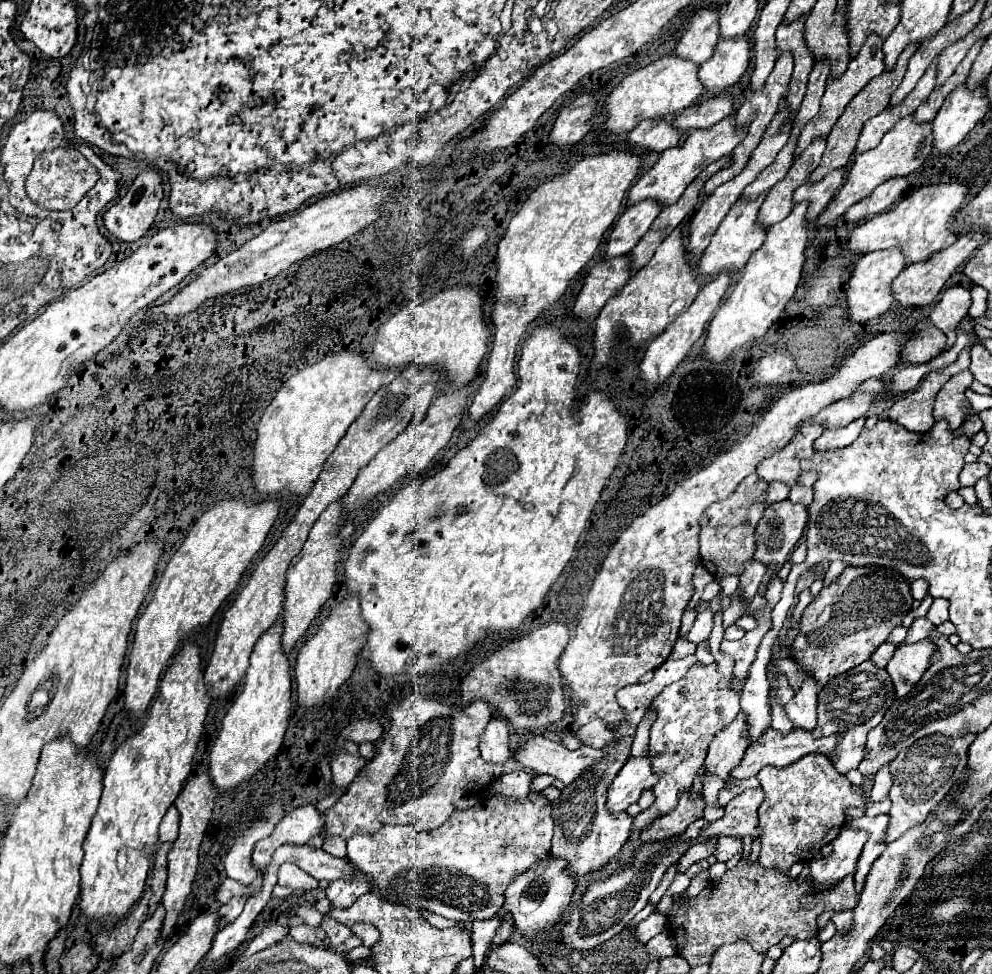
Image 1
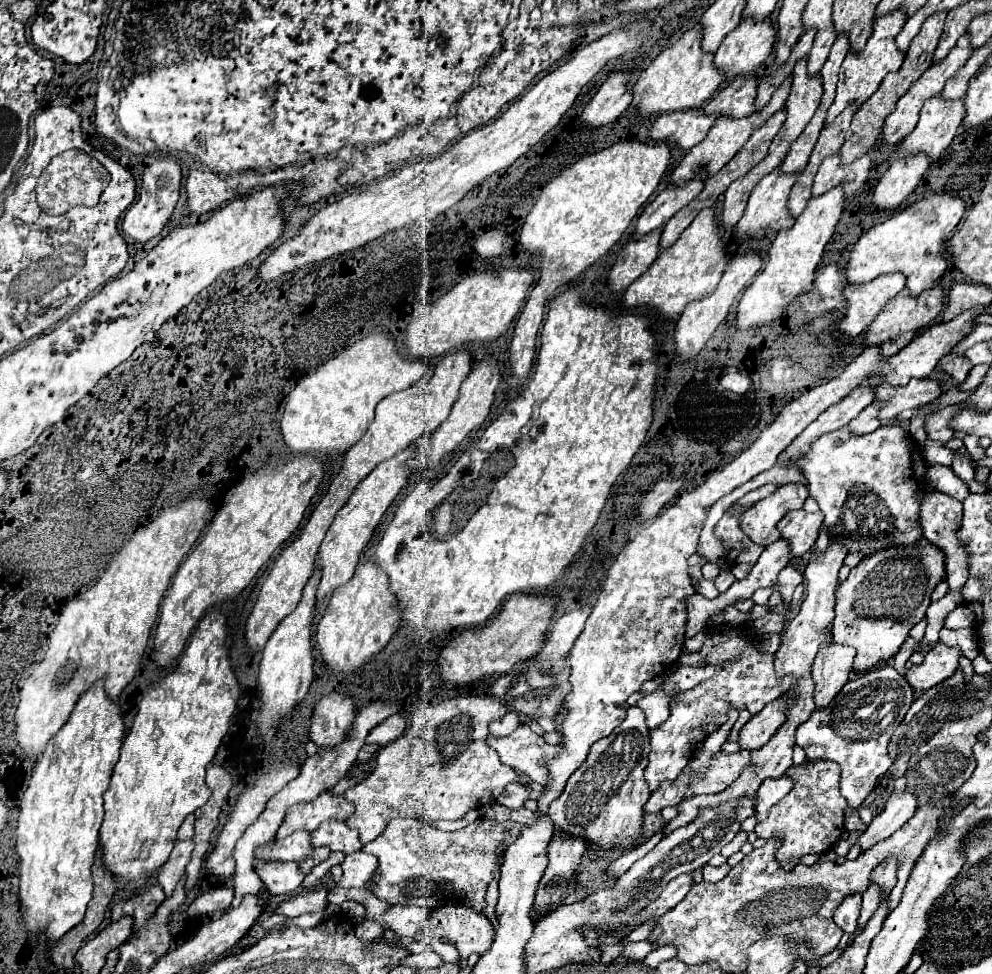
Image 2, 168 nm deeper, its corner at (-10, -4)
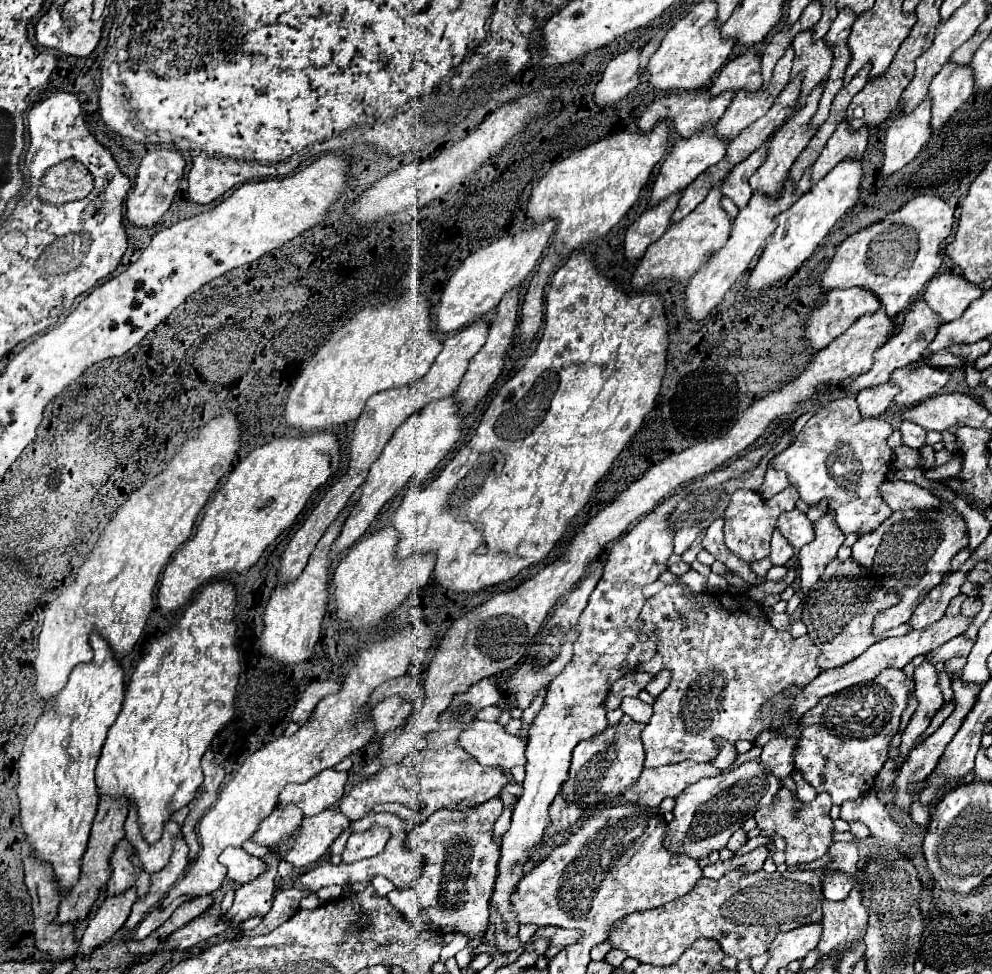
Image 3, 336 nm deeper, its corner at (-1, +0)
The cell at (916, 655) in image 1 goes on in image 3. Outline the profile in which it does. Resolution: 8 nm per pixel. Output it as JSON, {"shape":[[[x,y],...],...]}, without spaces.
{"shape":[[[956,636],[954,640],[942,644],[940,648],[936,648],[934,652],[926,654],[926,660],[932,662],[932,664],[938,664],[938,662],[948,662],[956,656],[968,656],[970,654],[970,648],[972,648],[974,642],[966,640],[964,636]]]}

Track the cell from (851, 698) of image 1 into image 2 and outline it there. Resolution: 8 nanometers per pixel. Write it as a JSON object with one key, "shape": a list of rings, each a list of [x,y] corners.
{"shape":[[[883,666],[849,680],[825,708],[817,708],[811,718],[797,728],[797,746],[807,752],[807,760],[833,760],[841,766],[841,794],[851,808],[859,808],[873,792],[883,774],[891,768],[887,746],[895,728],[903,722],[913,702],[909,682],[893,668]]]}

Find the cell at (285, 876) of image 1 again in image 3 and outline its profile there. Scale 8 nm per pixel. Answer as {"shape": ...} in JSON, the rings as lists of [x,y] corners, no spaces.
{"shape":[[[226,848],[220,854],[220,862],[228,868],[228,878],[238,884],[258,878],[268,866],[262,858],[248,854],[244,848]]]}

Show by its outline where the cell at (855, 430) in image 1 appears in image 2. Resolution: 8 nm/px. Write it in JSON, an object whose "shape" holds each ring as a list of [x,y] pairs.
{"shape":[[[869,404],[855,420],[849,422],[849,430],[855,434],[867,434],[867,432],[875,432],[881,422],[879,422],[879,408],[883,404]]]}

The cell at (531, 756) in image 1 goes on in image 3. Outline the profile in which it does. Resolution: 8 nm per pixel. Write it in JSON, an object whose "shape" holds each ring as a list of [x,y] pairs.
{"shape":[[[474,720],[474,724],[464,728],[460,746],[484,766],[496,764],[504,770],[526,766],[526,738],[508,734],[498,722]]]}

